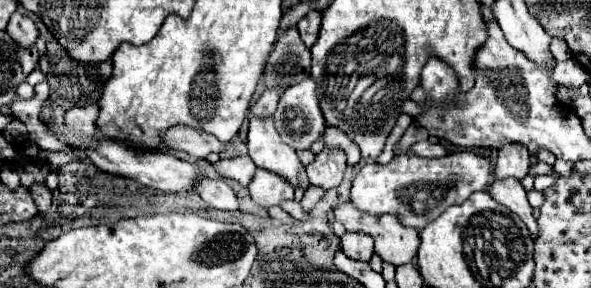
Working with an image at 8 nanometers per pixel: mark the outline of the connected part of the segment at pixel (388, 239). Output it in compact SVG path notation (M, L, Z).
M351 201L337 205L333 211L335 211L335 219L341 221L347 231L361 231L371 235L375 239L375 251L381 255L383 261L389 261L395 267L409 263L415 251L419 249L419 233L399 223L399 219L395 219L393 215L367 215L367 211L359 211Z

